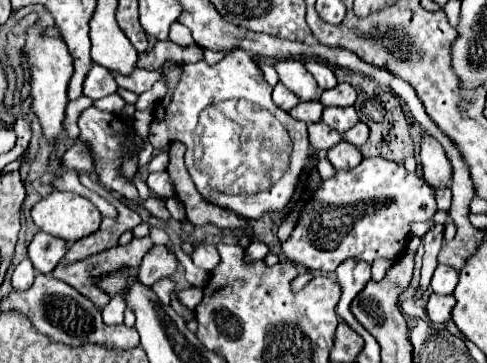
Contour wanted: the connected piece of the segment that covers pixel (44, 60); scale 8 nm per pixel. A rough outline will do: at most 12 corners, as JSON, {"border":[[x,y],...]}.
{"border":[[27,32],[31,96],[49,142],[65,130],[67,44]]}

